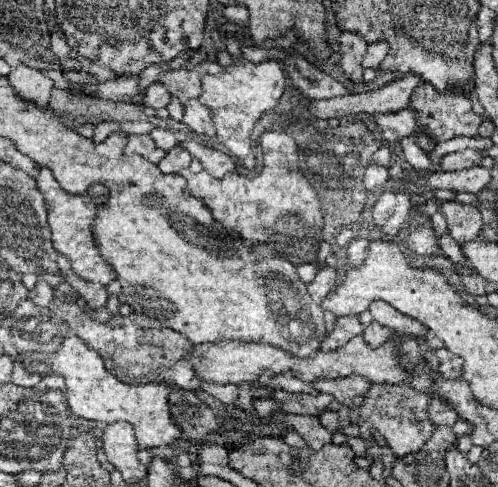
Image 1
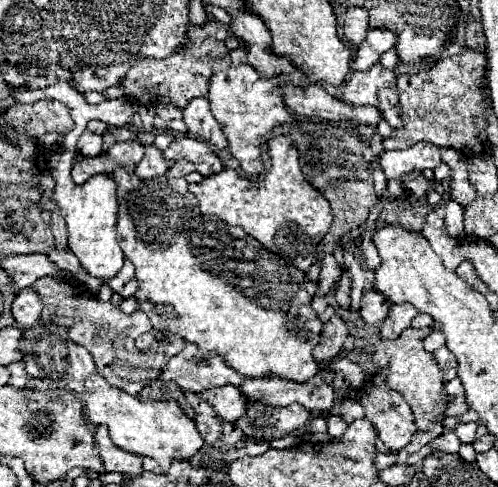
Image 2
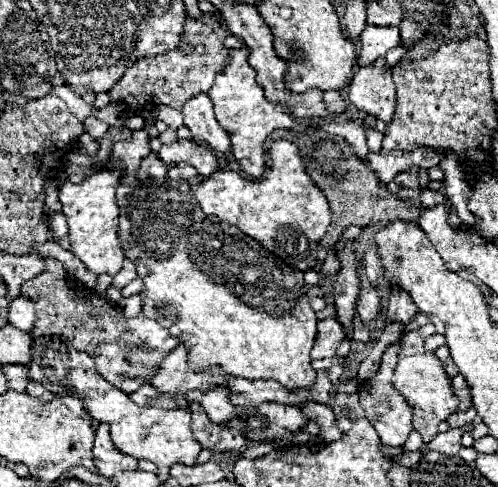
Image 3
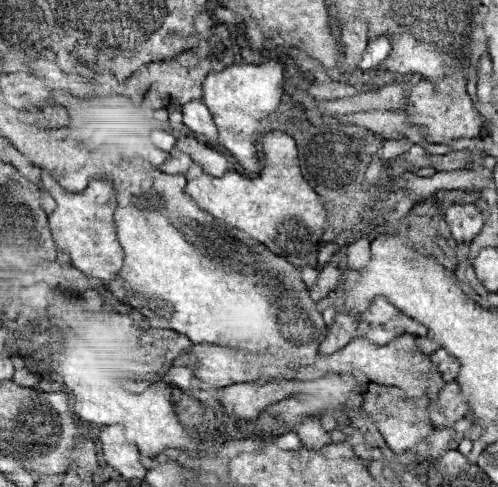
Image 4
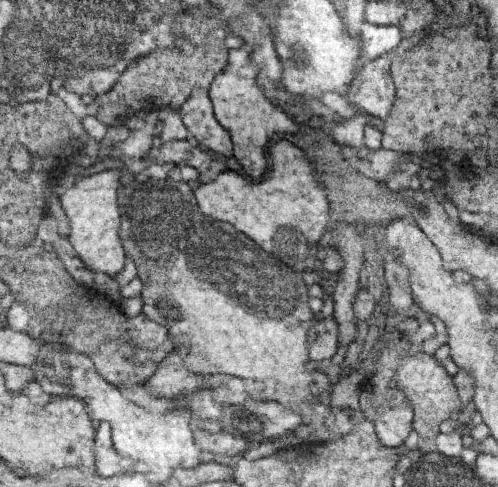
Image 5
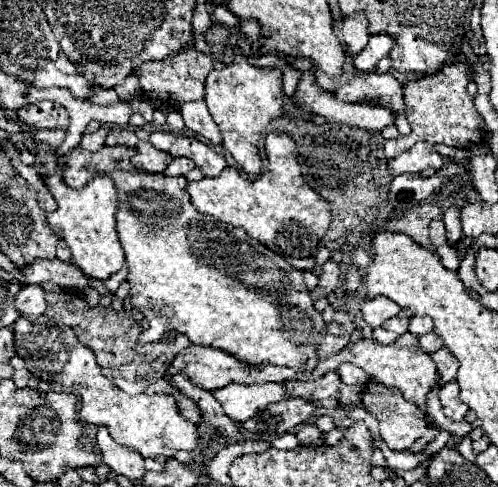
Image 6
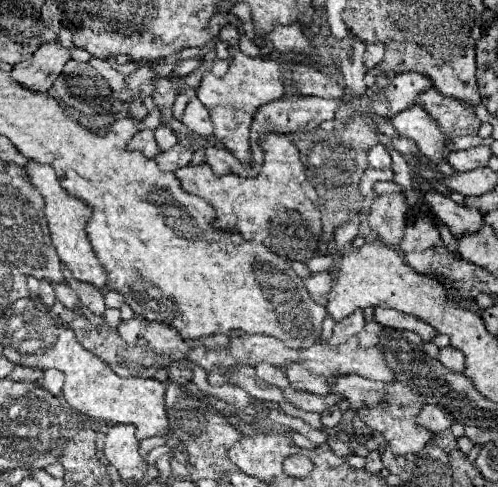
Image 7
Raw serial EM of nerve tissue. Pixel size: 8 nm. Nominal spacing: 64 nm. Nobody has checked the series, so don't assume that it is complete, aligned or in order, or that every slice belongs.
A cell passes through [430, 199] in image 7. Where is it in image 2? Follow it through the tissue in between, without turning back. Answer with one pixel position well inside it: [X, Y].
[488, 215]

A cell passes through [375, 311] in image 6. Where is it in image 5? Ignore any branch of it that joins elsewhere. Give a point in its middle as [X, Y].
[364, 304]

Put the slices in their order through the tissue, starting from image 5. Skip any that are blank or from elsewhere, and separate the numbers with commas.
5, 3, 2, 6, 4, 1, 7

